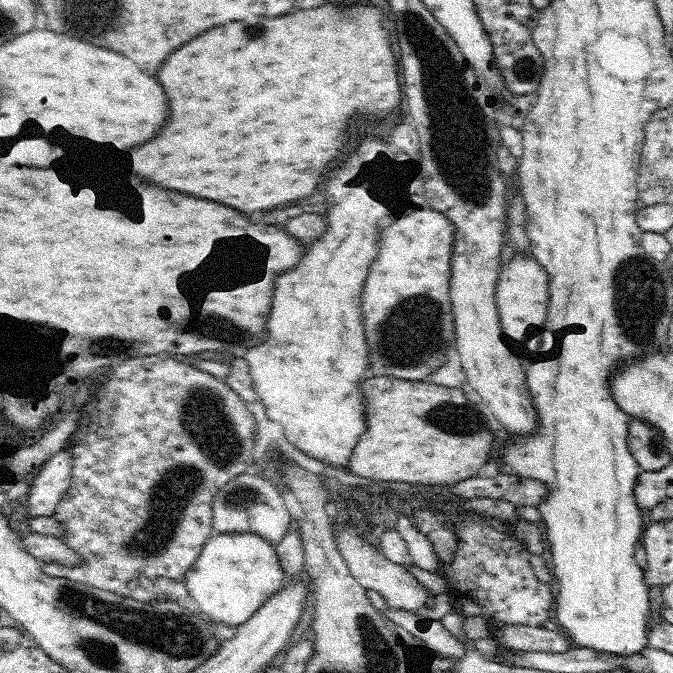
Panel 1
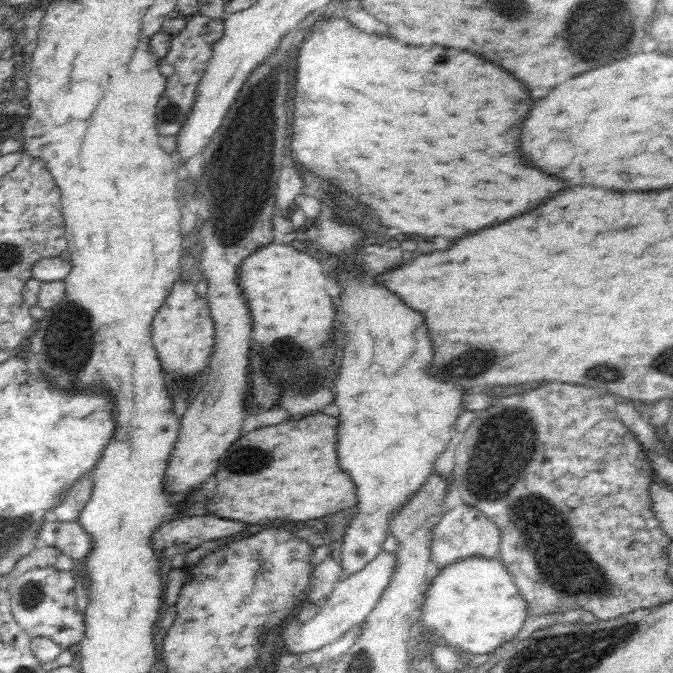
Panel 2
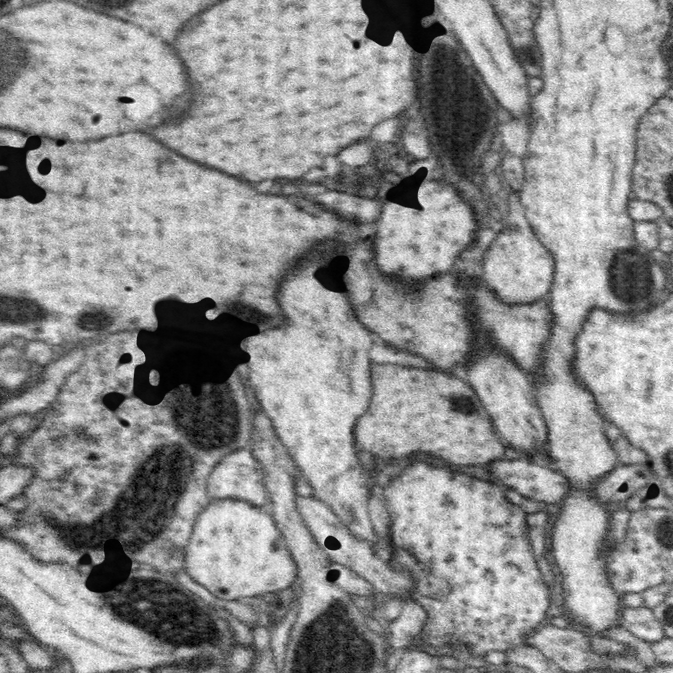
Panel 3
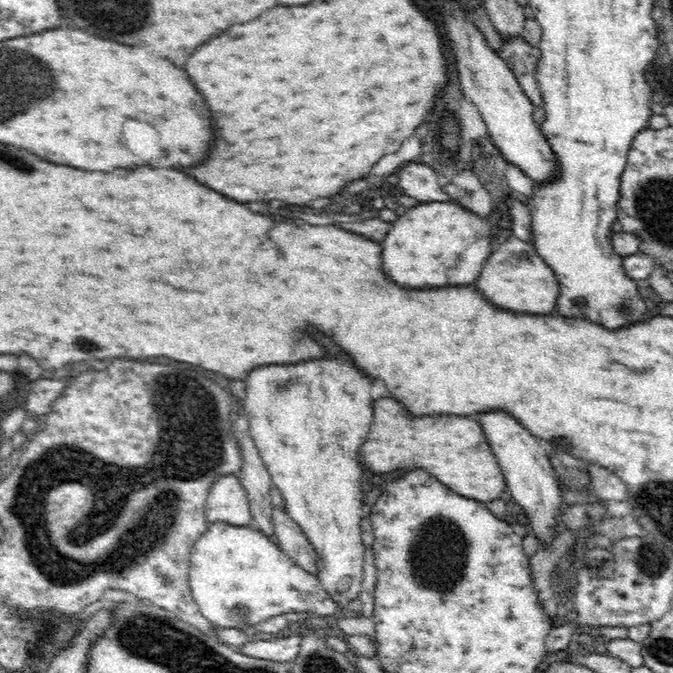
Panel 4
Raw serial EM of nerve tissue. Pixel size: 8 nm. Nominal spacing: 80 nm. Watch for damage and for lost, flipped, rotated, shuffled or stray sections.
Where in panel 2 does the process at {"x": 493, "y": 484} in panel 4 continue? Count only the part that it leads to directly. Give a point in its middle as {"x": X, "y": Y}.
{"x": 289, "y": 472}

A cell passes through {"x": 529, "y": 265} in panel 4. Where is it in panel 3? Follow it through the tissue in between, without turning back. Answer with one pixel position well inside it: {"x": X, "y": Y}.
{"x": 519, "y": 269}

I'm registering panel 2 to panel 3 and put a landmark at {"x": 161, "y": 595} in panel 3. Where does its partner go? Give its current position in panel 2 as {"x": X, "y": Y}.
{"x": 537, "y": 653}

